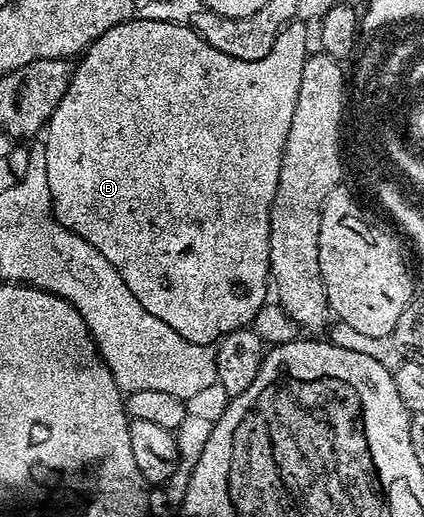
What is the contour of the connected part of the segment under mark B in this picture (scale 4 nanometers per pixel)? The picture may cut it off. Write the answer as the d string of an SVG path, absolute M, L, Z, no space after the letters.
M128 21L123 23L119 27L107 31L98 41L94 41L85 50L80 60L76 62L78 65L75 65L72 70L67 91L63 95L59 107L55 107L48 126L44 130L43 144L47 155L47 187L51 187L51 203L53 204L53 214L57 216L57 222L63 227L67 227L67 231L71 231L87 243L91 243L91 247L95 247L95 251L99 251L99 255L103 255L103 259L107 259L107 263L111 263L111 267L115 267L115 271L119 271L123 283L127 283L131 295L135 295L135 299L139 299L142 307L147 311L151 311L151 315L155 315L155 319L163 319L163 323L167 323L167 327L171 327L171 331L175 331L180 337L191 343L213 345L220 341L222 337L226 337L228 333L233 333L236 329L246 328L262 305L266 304L265 292L270 292L271 289L271 278L269 276L269 204L275 199L275 187L279 183L279 167L283 163L287 131L291 131L291 115L295 115L295 99L299 99L299 83L303 79L303 67L305 66L305 60L311 56L309 29L305 25L308 24L290 23L286 25L283 32L275 39L275 47L271 47L271 51L267 55L263 55L263 59L244 61L215 51L200 37L195 29L185 23L176 21Z

